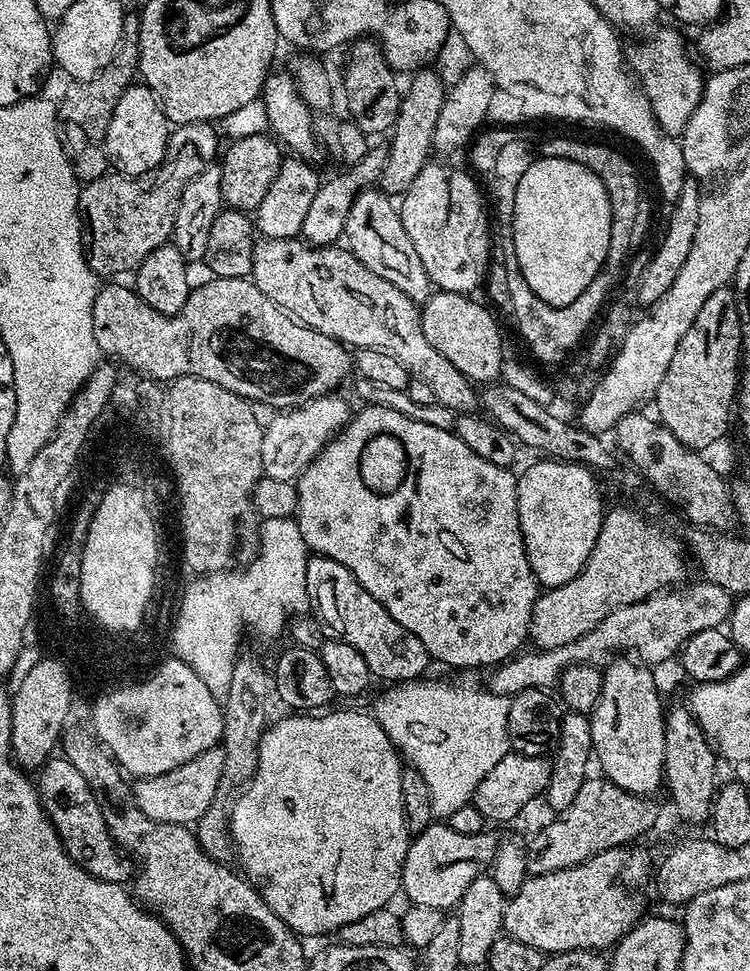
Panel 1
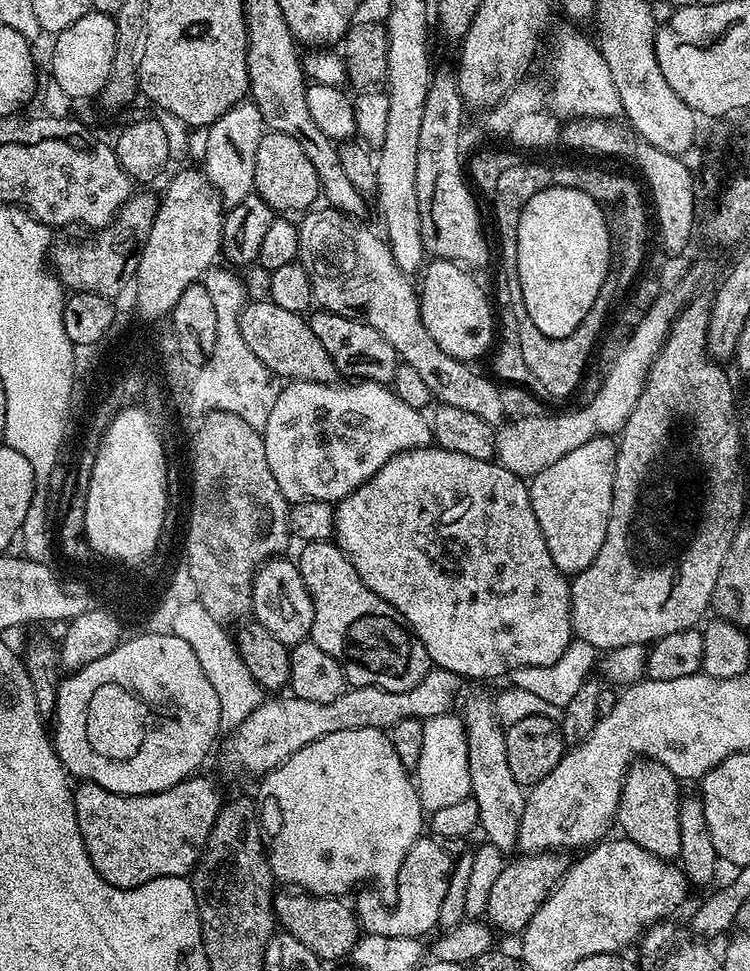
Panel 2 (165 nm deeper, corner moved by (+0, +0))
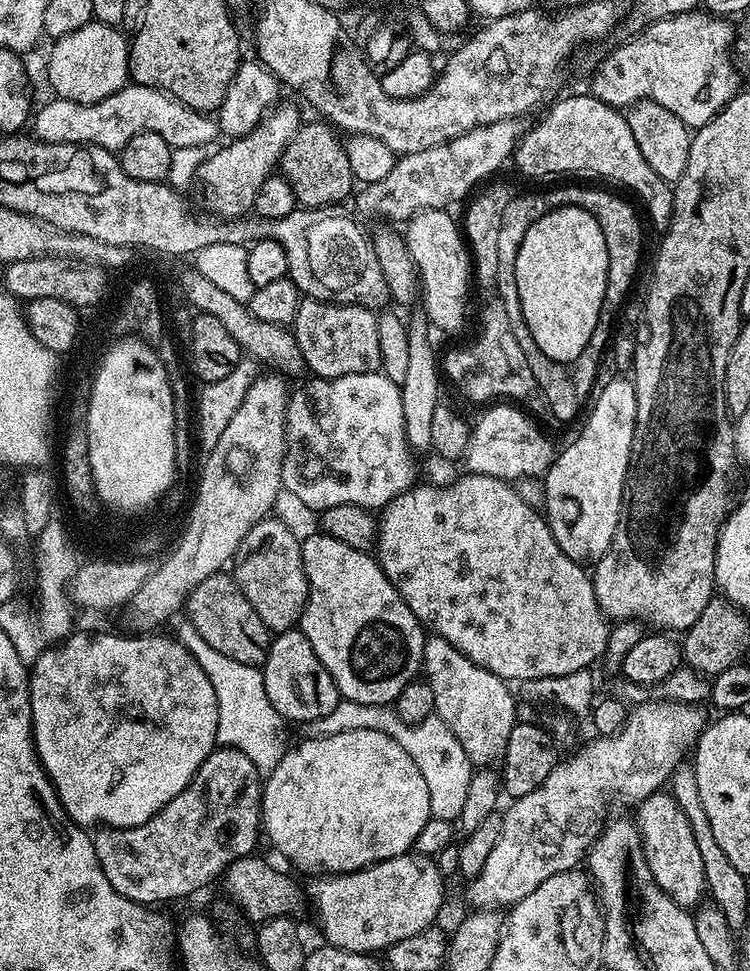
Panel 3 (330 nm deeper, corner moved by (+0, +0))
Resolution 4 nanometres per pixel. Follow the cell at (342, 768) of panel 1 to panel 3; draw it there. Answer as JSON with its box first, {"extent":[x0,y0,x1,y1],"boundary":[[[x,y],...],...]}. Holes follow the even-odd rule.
{"extent":[266,726,433,874],"boundary":[[[371,726],[359,728],[353,732],[333,731],[333,736],[320,736],[317,740],[308,740],[296,753],[285,754],[282,762],[274,769],[274,777],[280,784],[297,784],[300,788],[308,788],[296,800],[296,805],[288,804],[284,808],[284,816],[288,821],[283,824],[278,817],[267,817],[266,820],[266,836],[272,839],[272,844],[285,856],[288,860],[293,860],[300,868],[313,868],[316,874],[339,874],[341,872],[356,872],[360,868],[369,868],[372,864],[377,864],[383,860],[389,860],[395,856],[405,855],[415,845],[418,833],[422,831],[422,826],[426,826],[426,822],[432,819],[433,814],[430,810],[430,790],[426,786],[426,778],[422,778],[422,770],[418,770],[418,766],[414,762],[414,758],[410,758],[410,754],[406,754],[406,750],[402,750],[402,746],[398,746],[398,742],[394,738],[390,738],[386,734],[382,734],[378,730],[374,730]],[[325,784],[328,787],[328,793],[324,797],[320,797],[312,788],[320,788]]]}

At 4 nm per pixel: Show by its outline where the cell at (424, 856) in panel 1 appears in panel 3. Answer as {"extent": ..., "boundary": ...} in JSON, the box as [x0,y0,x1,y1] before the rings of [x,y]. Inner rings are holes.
{"extent":[306,854,446,954],"boundary":[[[405,854],[372,864],[369,868],[360,868],[356,872],[321,875],[306,888],[306,896],[312,899],[316,907],[316,916],[324,931],[323,939],[329,945],[346,951],[376,954],[379,948],[380,951],[387,950],[394,942],[402,942],[402,938],[410,938],[410,934],[418,934],[418,930],[426,930],[437,923],[445,907],[444,883],[446,877],[433,857]]]}

